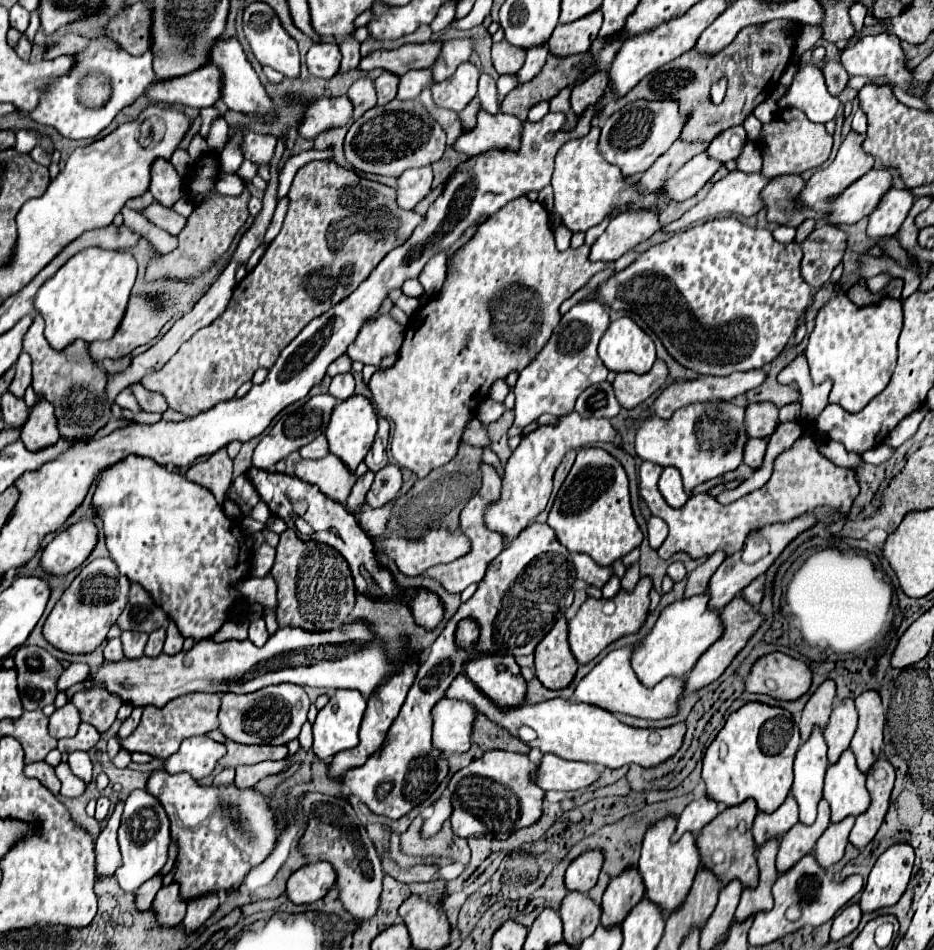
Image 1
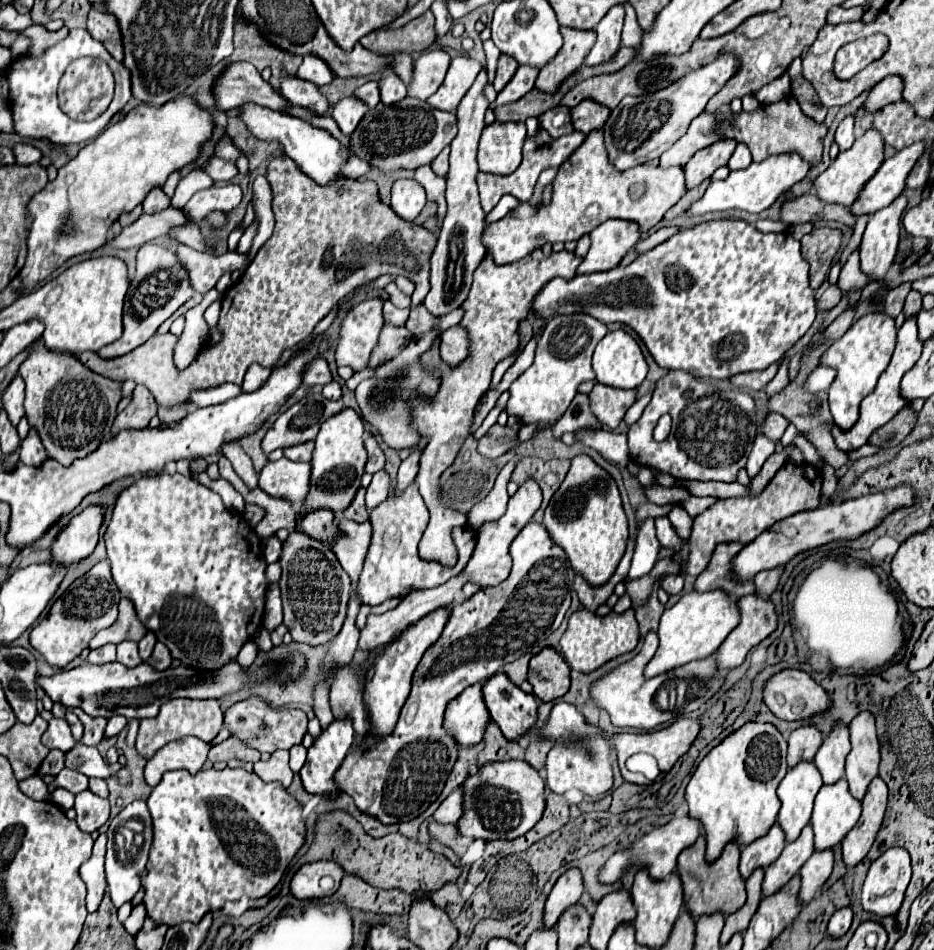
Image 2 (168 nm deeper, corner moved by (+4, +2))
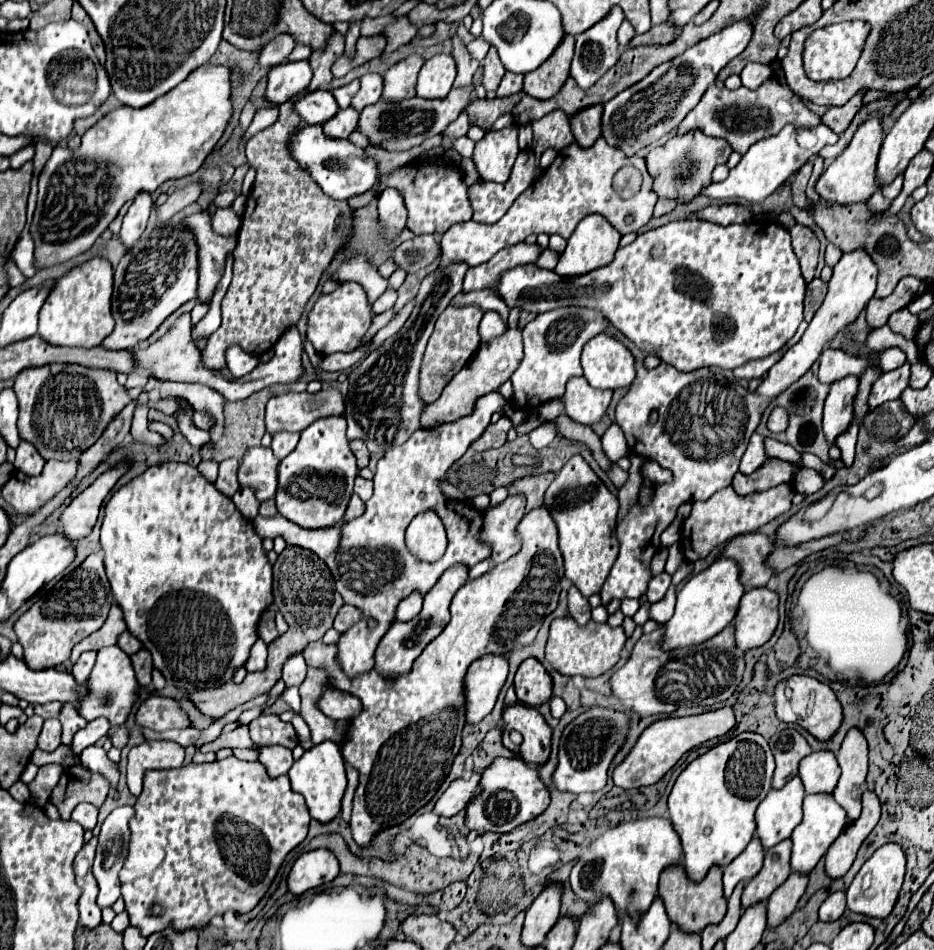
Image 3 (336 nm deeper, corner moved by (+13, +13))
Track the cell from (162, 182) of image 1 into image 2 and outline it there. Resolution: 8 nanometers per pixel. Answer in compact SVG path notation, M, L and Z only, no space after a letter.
M153 188L153 192L149 192L147 198L143 200L143 212L145 214L161 212L161 210L165 210L169 206L171 206L171 198L163 192L163 188Z

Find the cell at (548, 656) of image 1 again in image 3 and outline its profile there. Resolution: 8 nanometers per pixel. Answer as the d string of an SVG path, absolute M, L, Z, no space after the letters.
M526 659L514 677L514 689L520 703L540 707L552 697L552 679L536 659Z

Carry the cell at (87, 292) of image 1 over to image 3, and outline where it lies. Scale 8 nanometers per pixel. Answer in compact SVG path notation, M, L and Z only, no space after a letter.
M90 259L56 281L50 297L40 309L38 335L50 345L60 347L98 347L114 329L110 313L112 297L112 265L106 259Z

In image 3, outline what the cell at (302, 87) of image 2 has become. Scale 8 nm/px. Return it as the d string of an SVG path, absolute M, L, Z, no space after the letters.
M314 91L308 93L308 97L302 97L296 101L298 115L308 125L322 125L324 121L330 121L338 113L338 105L330 91Z

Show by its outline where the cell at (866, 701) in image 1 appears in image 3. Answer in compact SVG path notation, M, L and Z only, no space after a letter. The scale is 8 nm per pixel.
M850 729L836 759L842 775L834 791L834 801L846 811L852 823L860 817L860 797L868 771L868 743L858 729Z

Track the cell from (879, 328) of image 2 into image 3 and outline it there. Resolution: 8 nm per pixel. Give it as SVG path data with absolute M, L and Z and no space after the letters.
M844 377L830 385L830 393L824 405L824 435L828 445L834 445L836 437L848 431L854 419L854 397L858 389L858 379Z

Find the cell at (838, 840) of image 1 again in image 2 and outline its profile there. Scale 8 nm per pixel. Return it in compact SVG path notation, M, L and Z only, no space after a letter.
M829 850L829 852L813 852L813 856L799 870L799 874L803 878L803 884L801 884L801 900L803 900L803 904L813 900L815 890L821 884L827 882L831 870L833 870L833 850Z

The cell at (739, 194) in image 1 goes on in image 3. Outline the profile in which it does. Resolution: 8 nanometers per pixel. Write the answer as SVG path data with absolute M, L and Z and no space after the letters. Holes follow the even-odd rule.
M786 125L778 135L768 137L766 141L754 143L742 161L730 169L730 175L722 183L712 183L710 187L702 189L702 195L710 199L726 199L726 197L742 197L746 201L764 201L772 195L794 171L798 171L812 155L816 155L822 147L834 145L838 135L832 133L826 125L818 125L816 129L799 129L796 133L794 125ZM818 137L818 138L817 138ZM796 140L798 143L796 143Z

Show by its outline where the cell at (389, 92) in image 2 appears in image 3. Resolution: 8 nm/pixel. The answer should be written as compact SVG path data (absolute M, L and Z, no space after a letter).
M368 73L360 79L360 91L352 97L350 107L360 113L364 107L378 103L380 95L382 95L382 75Z

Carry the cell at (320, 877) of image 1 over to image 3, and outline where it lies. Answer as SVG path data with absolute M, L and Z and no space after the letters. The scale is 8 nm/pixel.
M328 849L308 851L294 863L288 877L288 889L292 895L302 895L308 889L334 881L338 871L338 861Z

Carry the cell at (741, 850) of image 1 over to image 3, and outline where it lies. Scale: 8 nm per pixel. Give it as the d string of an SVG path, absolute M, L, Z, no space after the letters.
M682 865L678 867L668 867L662 875L660 875L660 883L658 883L658 897L664 901L668 919L684 933L700 933L704 927L708 925L716 925L724 919L726 915L726 905L728 901L722 895L722 871L720 867L710 869L712 873L706 875L706 879L702 883L692 883L688 881L688 877L684 875Z

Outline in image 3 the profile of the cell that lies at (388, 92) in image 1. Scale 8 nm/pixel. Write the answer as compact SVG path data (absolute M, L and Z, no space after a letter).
M356 79L356 81L352 81L352 83L348 83L348 85L344 85L344 87L334 89L334 91L332 91L332 95L334 95L334 99L336 99L338 107L340 107L340 109L346 109L346 107L350 105L352 95L354 95L358 89L360 89L360 81L358 81L358 79Z

